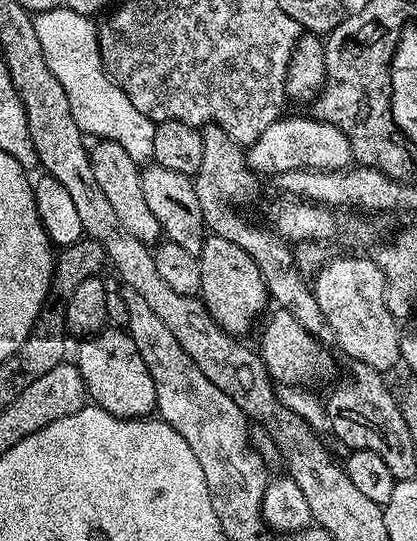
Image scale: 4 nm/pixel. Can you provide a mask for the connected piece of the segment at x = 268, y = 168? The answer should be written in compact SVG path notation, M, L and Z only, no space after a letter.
M282 116L247 149L248 166L257 175L275 176L282 172L300 170L340 170L347 169L353 161L353 150L340 129L334 125L318 121L311 116Z

